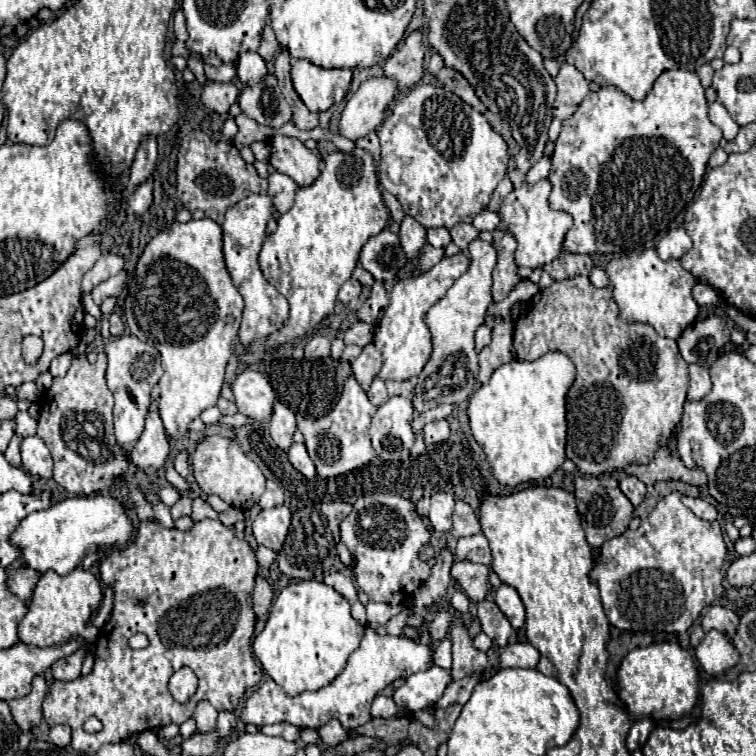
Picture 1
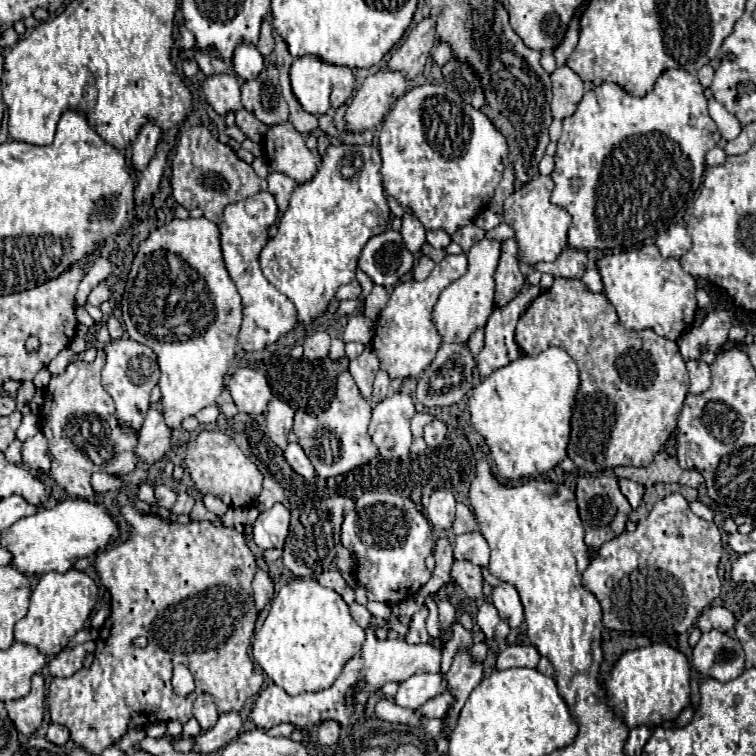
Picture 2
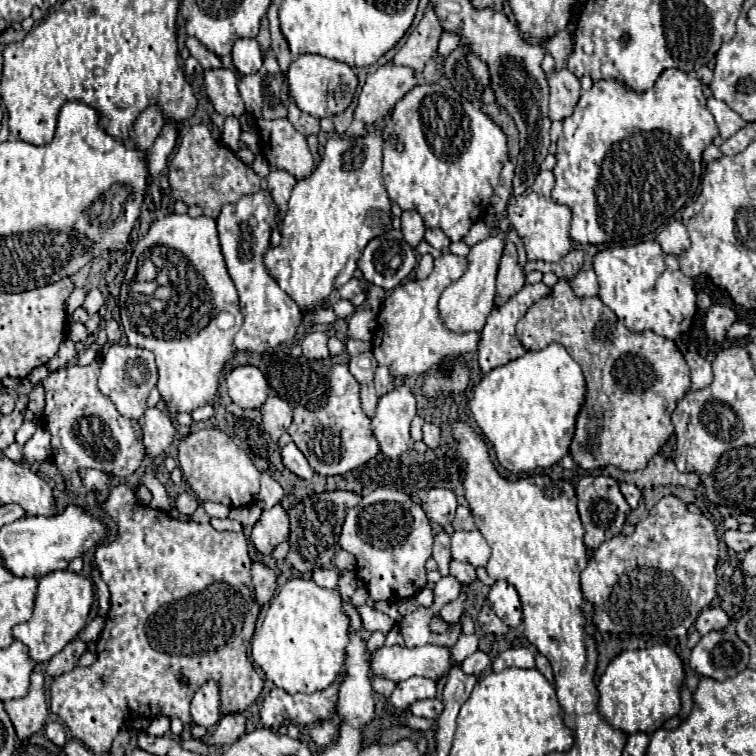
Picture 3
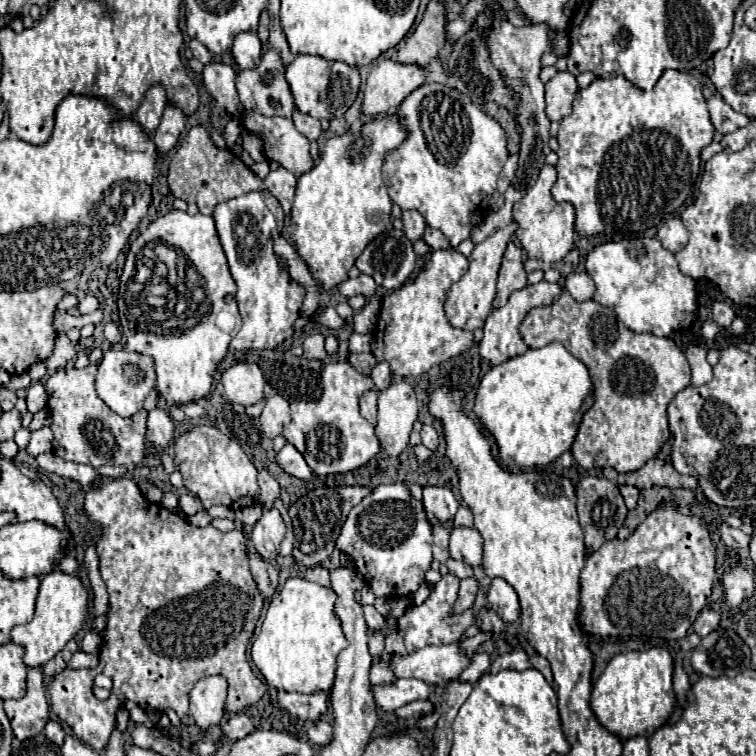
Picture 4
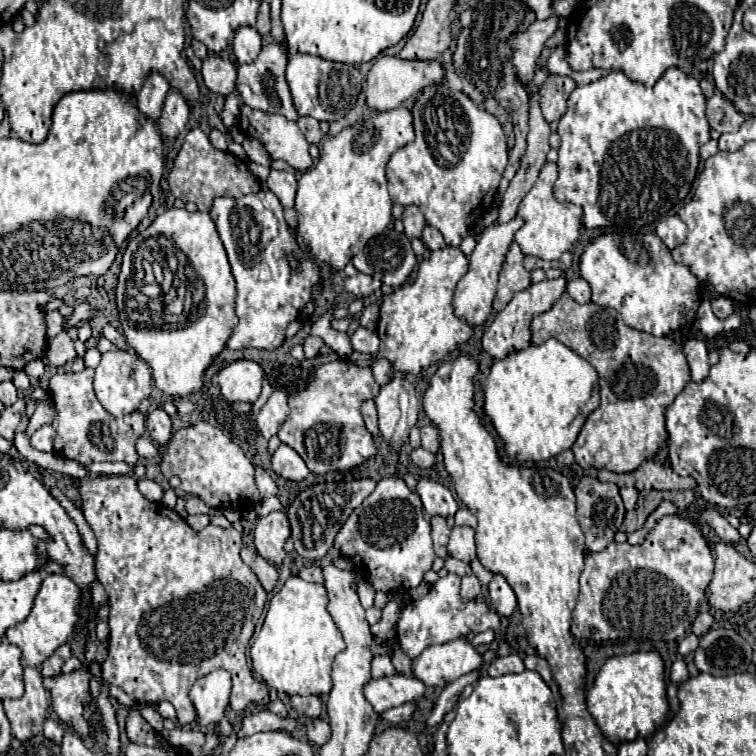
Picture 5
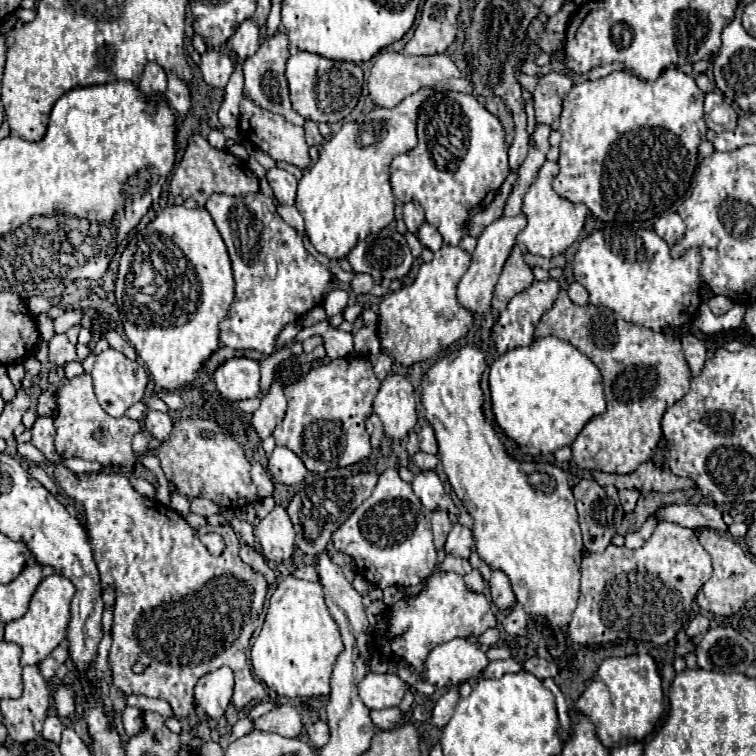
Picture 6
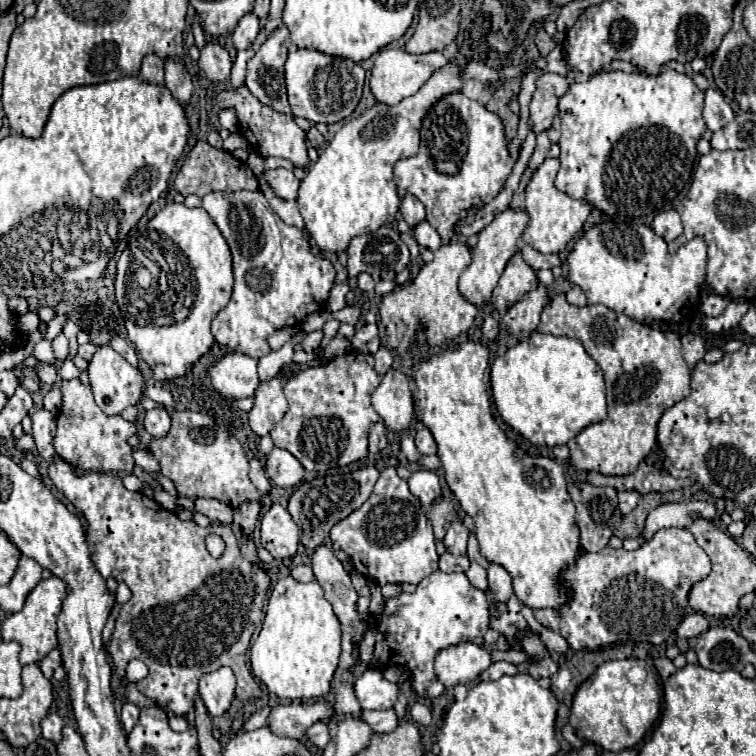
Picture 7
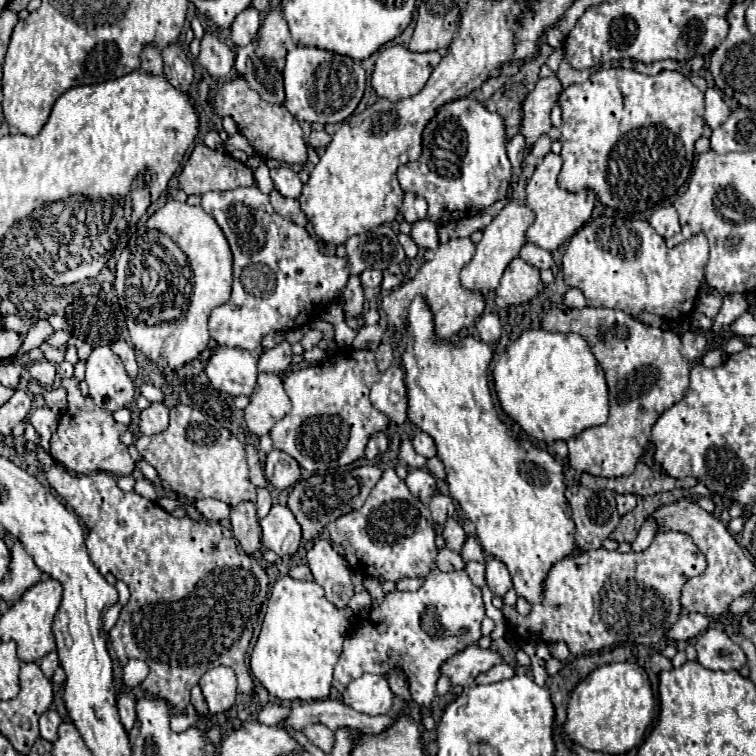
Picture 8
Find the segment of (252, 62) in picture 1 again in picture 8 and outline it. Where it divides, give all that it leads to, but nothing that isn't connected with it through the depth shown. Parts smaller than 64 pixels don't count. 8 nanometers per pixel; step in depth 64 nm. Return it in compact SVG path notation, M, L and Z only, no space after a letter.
M250 6L236 16L232 30L230 30L230 40L236 46L246 46L256 38L258 28L260 28L260 14L256 8Z

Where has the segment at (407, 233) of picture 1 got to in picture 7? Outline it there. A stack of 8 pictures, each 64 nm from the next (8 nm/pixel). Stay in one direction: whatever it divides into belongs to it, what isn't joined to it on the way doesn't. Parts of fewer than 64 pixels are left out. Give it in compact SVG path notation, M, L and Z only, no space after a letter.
M406 196L406 198L402 200L400 212L402 212L402 216L404 216L404 220L408 222L410 228L414 228L416 224L420 224L420 222L424 220L424 216L426 216L424 204L422 204L420 200L416 200L414 196Z

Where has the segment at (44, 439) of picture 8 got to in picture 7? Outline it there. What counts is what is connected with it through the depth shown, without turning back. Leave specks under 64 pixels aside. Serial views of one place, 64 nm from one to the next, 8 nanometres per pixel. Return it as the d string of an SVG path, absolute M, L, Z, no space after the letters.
M36 410L32 414L32 438L36 442L38 454L48 460L48 462L60 462L62 458L56 454L54 446L52 446L52 438L56 432L56 416L48 410Z

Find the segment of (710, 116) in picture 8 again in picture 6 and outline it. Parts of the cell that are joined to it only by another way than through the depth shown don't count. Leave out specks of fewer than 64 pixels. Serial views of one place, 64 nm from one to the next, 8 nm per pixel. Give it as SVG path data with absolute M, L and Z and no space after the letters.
M710 92L706 94L704 102L704 114L706 114L706 124L714 132L726 132L732 130L738 124L738 114L736 110L724 100L720 92Z

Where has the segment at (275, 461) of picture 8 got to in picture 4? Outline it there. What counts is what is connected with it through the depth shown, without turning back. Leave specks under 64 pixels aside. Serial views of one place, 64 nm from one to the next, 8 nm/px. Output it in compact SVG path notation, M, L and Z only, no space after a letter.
M286 444L286 446L278 452L276 460L278 460L278 464L282 466L284 472L288 472L288 474L292 474L292 476L296 476L296 478L300 478L300 480L310 480L312 470L308 468L304 456L302 456L292 444Z

